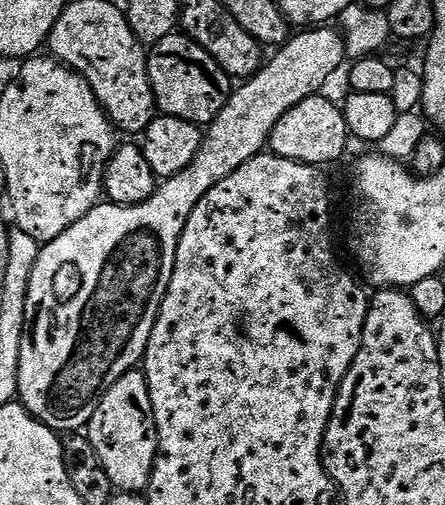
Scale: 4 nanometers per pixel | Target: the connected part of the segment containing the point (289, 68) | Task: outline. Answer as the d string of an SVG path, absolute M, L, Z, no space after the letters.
M315 25L310 29L303 29L300 35L292 34L278 48L279 51L275 56L266 60L265 66L260 69L256 75L252 75L242 85L236 86L231 92L230 99L227 100L225 109L221 109L221 113L206 128L203 136L203 143L199 147L199 152L194 161L185 168L181 173L177 173L172 179L162 180L156 186L153 197L149 201L145 201L141 205L133 205L132 207L119 207L110 201L103 201L96 205L89 213L85 213L85 217L81 217L81 221L77 221L69 229L65 229L65 233L61 233L61 237L52 239L49 243L42 244L39 257L32 269L31 281L28 285L28 294L26 301L26 310L29 312L29 330L26 332L25 338L20 345L20 361L19 361L19 394L27 411L30 412L35 419L39 419L46 427L51 428L56 433L82 432L87 424L91 422L93 413L97 409L99 400L104 391L111 386L115 380L120 379L129 369L131 363L140 358L147 349L147 342L151 336L151 330L155 324L155 319L159 315L159 310L163 304L163 298L167 295L167 290L171 284L171 278L175 272L175 258L177 257L177 249L179 248L179 239L183 235L185 225L189 221L189 217L193 213L193 209L197 205L197 201L201 201L201 197L205 197L205 193L209 193L209 189L213 189L213 185L217 185L221 181L225 181L225 177L229 177L229 173L233 173L241 165L245 165L254 155L260 154L268 146L273 129L277 125L277 121L281 121L281 117L285 117L285 113L289 113L289 109L293 109L293 105L297 105L301 101L305 101L309 97L320 94L324 90L323 86L334 77L339 71L339 66L343 62L348 62L347 53L348 42L346 38L338 30L334 31L331 25Z

